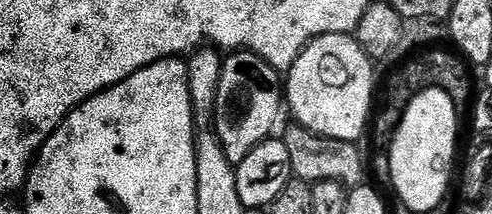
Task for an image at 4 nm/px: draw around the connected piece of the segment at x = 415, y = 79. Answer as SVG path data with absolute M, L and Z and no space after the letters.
M429 47L402 60L405 62L390 75L389 82L385 85L385 102L382 105L380 102L379 112L371 125L371 137L373 133L373 137L377 141L382 141L382 143L392 141L397 124L401 122L401 117L405 114L405 108L409 106L411 99L423 92L424 89L441 89L447 95L451 95L458 111L470 108L471 98L475 93L475 88L473 89L472 83L469 82L470 66L456 52L448 53L447 50L441 48L445 47Z

